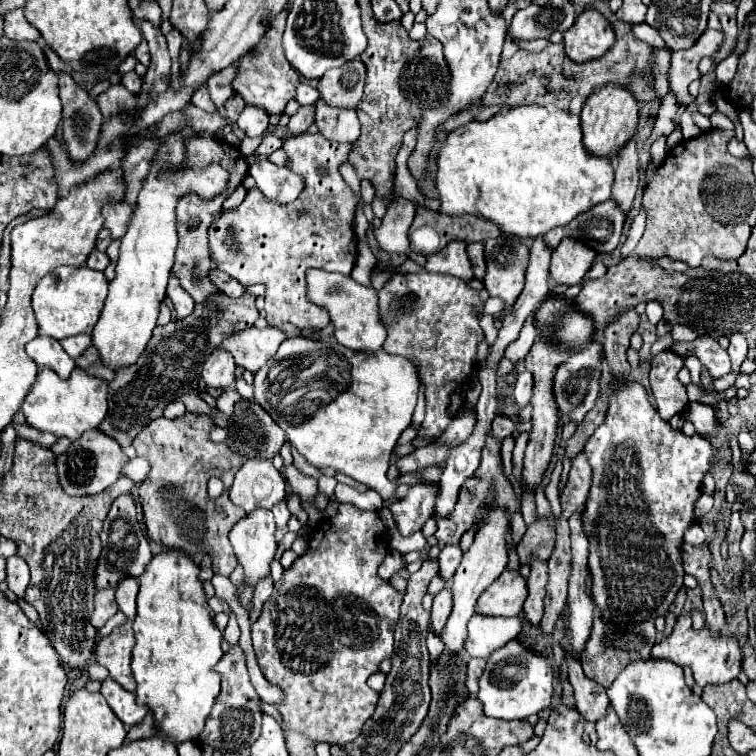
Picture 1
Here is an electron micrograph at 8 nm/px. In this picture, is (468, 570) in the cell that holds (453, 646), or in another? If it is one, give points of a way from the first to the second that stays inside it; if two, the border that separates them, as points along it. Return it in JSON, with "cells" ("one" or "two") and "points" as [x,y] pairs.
{"cells":"one","points":[[460,621]]}

